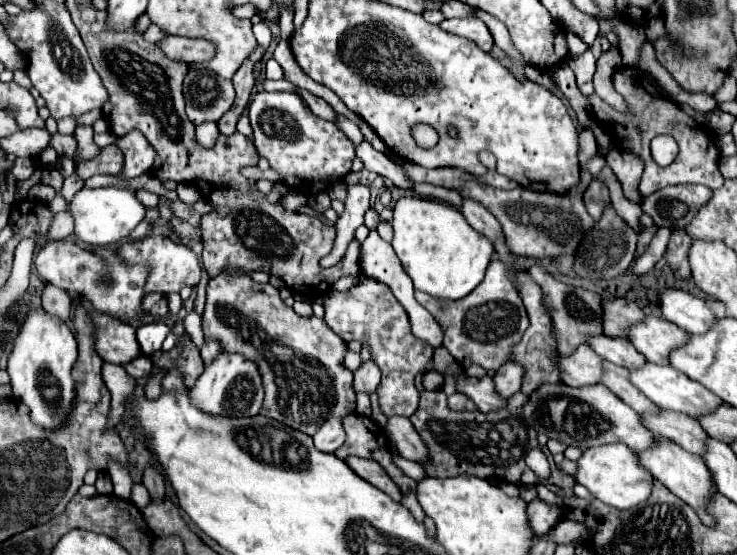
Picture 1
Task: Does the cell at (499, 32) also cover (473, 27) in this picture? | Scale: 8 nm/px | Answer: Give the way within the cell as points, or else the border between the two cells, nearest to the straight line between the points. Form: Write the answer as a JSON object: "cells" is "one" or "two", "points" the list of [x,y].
{"cells":"two","points":[[471,14],[475,18],[479,18],[479,20],[482,20],[487,25],[487,28],[489,29],[491,36],[493,37],[494,45]]}

